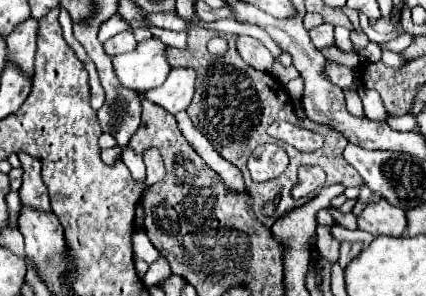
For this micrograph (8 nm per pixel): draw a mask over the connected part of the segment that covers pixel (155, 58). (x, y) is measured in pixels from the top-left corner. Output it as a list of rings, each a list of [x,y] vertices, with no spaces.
[[[153,37],[139,43],[135,51],[117,55],[111,61],[121,85],[133,89],[135,93],[147,93],[149,89],[155,89],[171,71],[165,59],[165,45]]]

